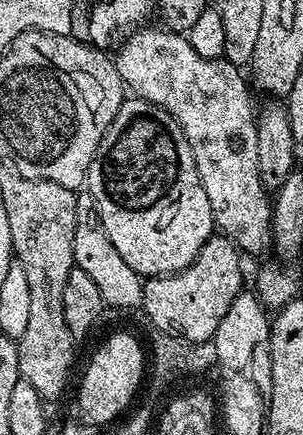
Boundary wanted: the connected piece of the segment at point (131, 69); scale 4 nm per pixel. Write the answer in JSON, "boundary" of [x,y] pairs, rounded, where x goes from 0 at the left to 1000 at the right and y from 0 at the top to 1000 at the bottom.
{"boundary":[[[541,64],[479,67],[455,67],[422,90],[429,97],[416,106],[383,108],[386,163],[413,186],[422,214],[538,248],[591,285],[604,313],[617,313],[617,331],[630,331],[630,359],[644,359],[644,386],[657,395],[670,441],[683,441],[683,460],[696,460],[706,522],[739,545],[759,547],[785,577],[812,586],[884,586],[901,561],[901,464],[891,439],[855,414],[848,267],[842,234],[835,244],[838,218],[812,172],[805,179],[795,172],[805,168],[739,133],[657,129],[657,120],[630,110],[607,76]]]}

